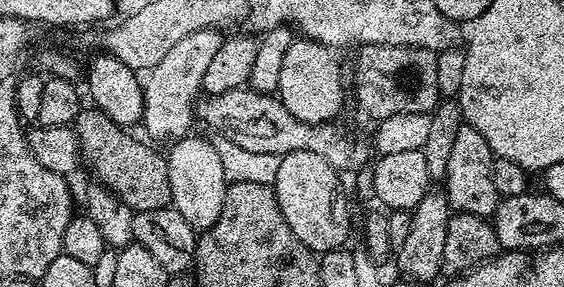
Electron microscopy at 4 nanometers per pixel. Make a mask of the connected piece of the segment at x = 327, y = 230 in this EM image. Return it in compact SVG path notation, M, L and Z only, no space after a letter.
M296 150L281 158L278 175L272 183L291 232L318 256L328 250L340 250L348 243L345 206L337 202L337 178L339 171L326 158L310 150Z

